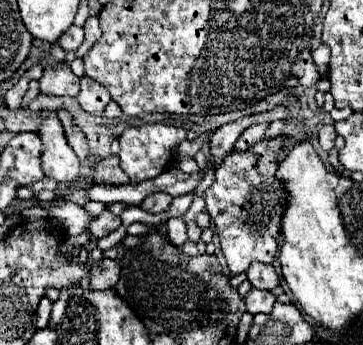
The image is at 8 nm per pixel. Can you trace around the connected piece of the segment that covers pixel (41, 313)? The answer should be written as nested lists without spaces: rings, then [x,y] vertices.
[[[43,298],[39,302],[39,310],[37,310],[37,328],[45,328],[49,324],[49,316],[51,316],[51,300]]]

